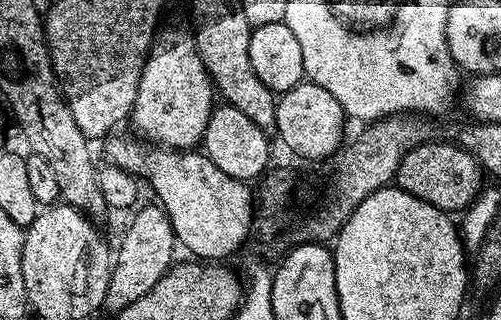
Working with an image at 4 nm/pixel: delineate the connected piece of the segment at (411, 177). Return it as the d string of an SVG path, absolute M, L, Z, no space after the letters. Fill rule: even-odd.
M430 142L411 149L403 157L399 162L395 184L407 194L415 194L439 210L457 214L474 199L475 194L482 191L481 176L483 169L468 150L446 142Z

